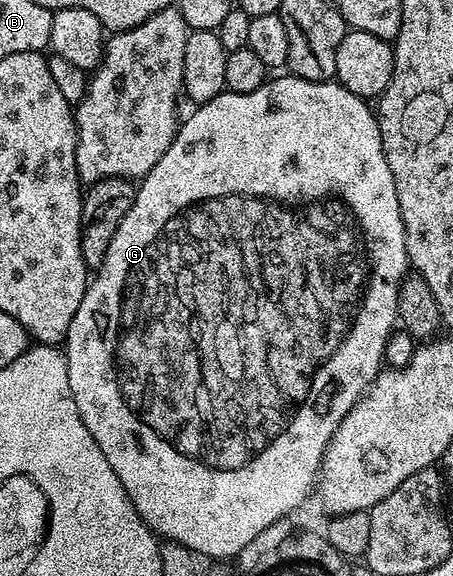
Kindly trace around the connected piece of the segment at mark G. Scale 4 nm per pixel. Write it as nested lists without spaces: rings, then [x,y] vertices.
[[[285,76],[271,77],[260,88],[252,92],[232,92],[226,90],[217,94],[212,100],[201,103],[198,110],[190,119],[179,125],[172,144],[156,160],[156,164],[146,174],[146,177],[137,183],[134,191],[134,206],[128,208],[124,220],[120,220],[120,228],[116,228],[116,236],[112,236],[112,244],[108,244],[108,252],[104,256],[102,265],[97,267],[98,274],[89,279],[84,300],[80,300],[80,308],[76,308],[76,316],[72,316],[72,324],[66,333],[64,353],[68,364],[68,385],[72,388],[72,400],[76,400],[76,408],[80,412],[80,420],[84,420],[84,428],[92,432],[92,440],[104,452],[104,460],[112,464],[112,472],[120,476],[120,484],[124,484],[124,492],[132,500],[138,515],[144,520],[149,530],[153,530],[159,539],[170,539],[190,550],[200,553],[209,560],[228,558],[234,560],[242,548],[249,543],[268,525],[276,520],[293,515],[293,510],[311,496],[315,489],[322,457],[328,444],[333,440],[333,433],[337,426],[348,416],[348,412],[358,402],[358,399],[367,390],[379,371],[383,369],[386,356],[386,345],[398,322],[398,293],[402,287],[402,279],[407,277],[410,257],[406,251],[406,233],[404,220],[400,216],[400,200],[396,200],[396,180],[392,180],[392,168],[388,168],[388,160],[384,156],[384,144],[380,136],[378,119],[375,111],[368,107],[367,99],[348,92],[339,82],[313,82],[303,78]]]

